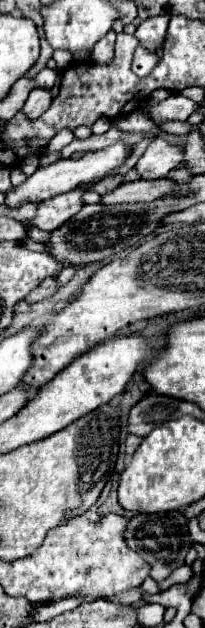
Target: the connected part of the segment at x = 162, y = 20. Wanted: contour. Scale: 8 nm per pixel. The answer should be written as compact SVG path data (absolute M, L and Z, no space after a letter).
M157 16L157 20L143 20L141 26L137 28L135 36L141 44L151 42L151 44L155 44L157 50L161 50L163 42L165 42L165 34L167 34L167 24L169 24L169 16Z

